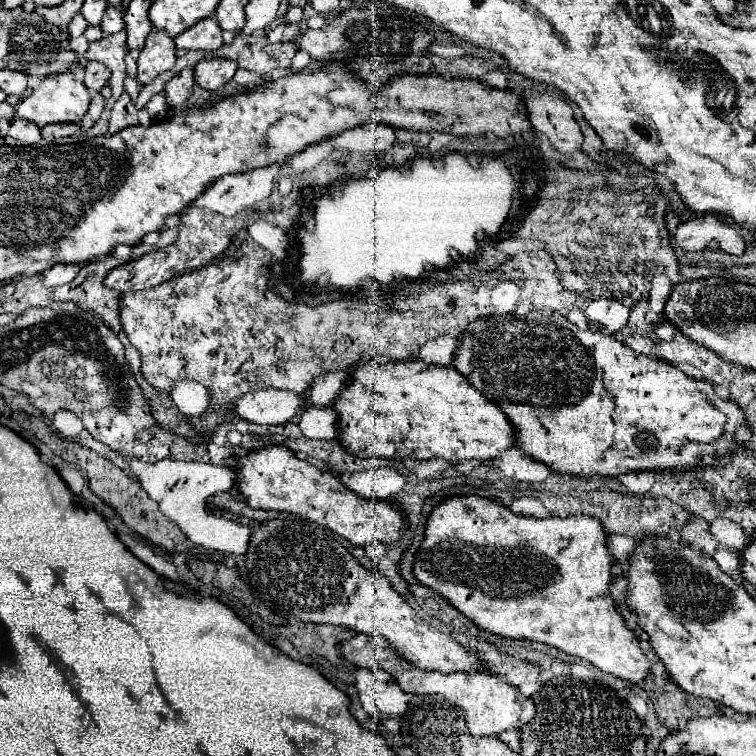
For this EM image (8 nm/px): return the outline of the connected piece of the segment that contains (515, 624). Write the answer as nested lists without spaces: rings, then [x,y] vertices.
[[[458,495],[458,497],[442,501],[430,513],[430,519],[428,519],[428,525],[426,525],[426,537],[424,537],[422,545],[420,545],[420,551],[416,553],[414,575],[416,575],[416,579],[422,585],[426,585],[426,587],[438,591],[440,595],[444,595],[458,611],[462,611],[466,617],[470,617],[476,625],[480,625],[486,631],[492,631],[492,633],[498,633],[498,635],[510,637],[510,639],[530,639],[530,641],[542,641],[542,643],[554,645],[554,647],[566,651],[568,655],[576,655],[580,659],[586,659],[588,663],[592,663],[594,667],[598,667],[604,673],[610,673],[610,675],[626,679],[626,681],[630,681],[634,685],[640,685],[648,677],[650,657],[640,647],[638,635],[626,627],[624,617],[618,611],[618,605],[616,605],[616,601],[610,595],[610,583],[614,581],[614,575],[610,571],[612,565],[614,565],[614,559],[612,559],[610,549],[608,549],[608,533],[602,527],[600,519],[596,519],[596,517],[580,515],[580,513],[564,517],[564,519],[562,517],[546,517],[546,519],[522,517],[522,515],[512,513],[508,507],[498,505],[498,503],[494,503],[490,499],[484,499],[480,495]]]

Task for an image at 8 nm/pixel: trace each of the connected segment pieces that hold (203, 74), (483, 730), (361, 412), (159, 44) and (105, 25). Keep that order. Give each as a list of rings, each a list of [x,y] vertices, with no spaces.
[[[212,57],[212,59],[202,59],[196,67],[196,83],[206,89],[206,91],[218,91],[222,89],[232,77],[238,65],[232,59],[222,59],[222,57]]]
[[[358,633],[350,641],[342,641],[342,655],[358,667],[364,669],[384,669],[388,671],[404,693],[416,695],[440,695],[452,705],[462,707],[468,731],[474,737],[500,735],[502,731],[520,731],[532,719],[536,719],[536,705],[530,697],[526,697],[516,685],[504,681],[492,673],[438,673],[438,671],[420,671],[414,663],[402,659],[396,649],[386,643],[386,639]]]
[[[412,361],[390,363],[362,363],[352,371],[352,383],[338,395],[332,407],[340,415],[340,443],[358,457],[384,457],[384,459],[446,459],[458,461],[490,461],[504,449],[516,447],[516,427],[500,411],[496,403],[476,391],[460,371],[442,365]]]
[[[152,29],[146,37],[146,45],[138,57],[138,81],[142,85],[152,83],[160,73],[174,67],[176,45],[174,39],[158,29]]]
[[[112,7],[112,9],[108,9],[108,11],[104,13],[102,23],[100,23],[104,35],[108,35],[108,33],[116,33],[116,31],[122,31],[122,29],[124,29],[122,13],[124,13],[124,11],[122,11],[120,7]]]

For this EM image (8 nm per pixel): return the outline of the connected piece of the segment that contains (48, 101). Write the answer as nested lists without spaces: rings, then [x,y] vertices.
[[[66,71],[66,73],[52,73],[48,75],[48,79],[42,79],[40,85],[32,91],[32,95],[28,95],[16,107],[16,115],[20,119],[36,123],[38,127],[44,127],[48,123],[80,123],[84,113],[88,111],[88,105],[90,105],[90,91],[72,71]]]

